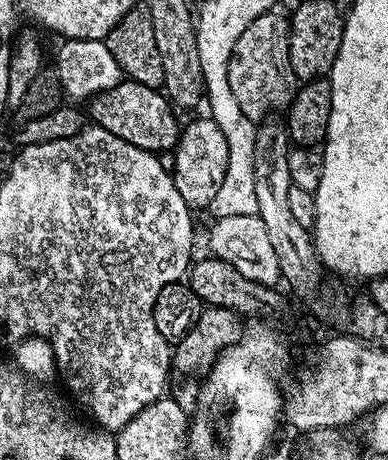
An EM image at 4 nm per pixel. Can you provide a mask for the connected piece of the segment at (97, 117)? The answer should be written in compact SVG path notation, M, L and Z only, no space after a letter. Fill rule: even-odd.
M123 79L117 86L93 97L88 102L87 109L91 114L92 124L111 131L111 135L143 151L165 155L177 148L177 138L181 135L182 126L179 121L177 125L177 117L173 114L174 106L161 89L152 89L138 81Z

